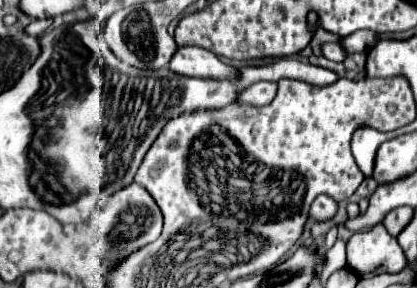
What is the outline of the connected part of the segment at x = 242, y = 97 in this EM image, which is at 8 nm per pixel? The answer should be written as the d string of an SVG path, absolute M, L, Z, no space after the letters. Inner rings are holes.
M261 80L261 82L251 84L245 90L241 90L235 102L241 106L265 106L265 104L273 102L275 94L277 94L277 84Z

